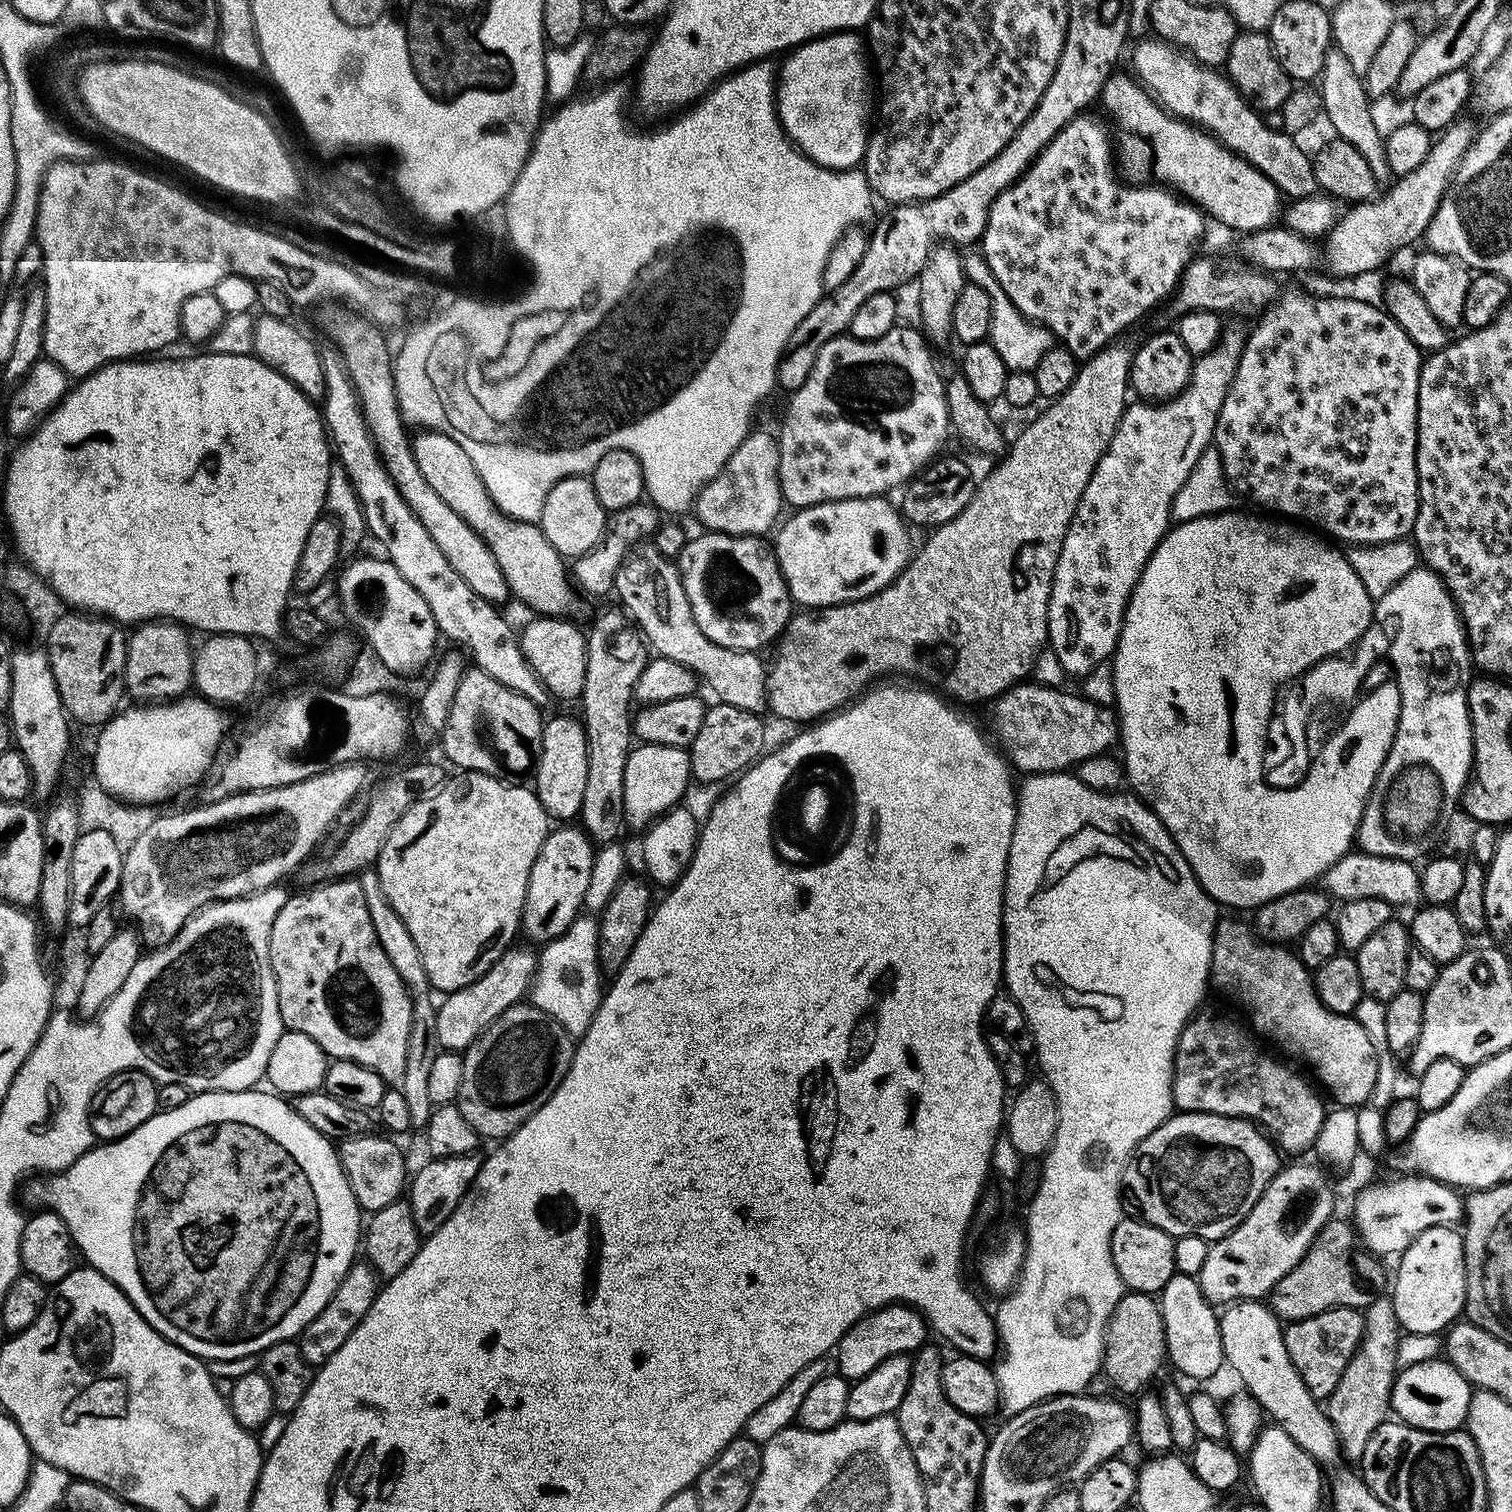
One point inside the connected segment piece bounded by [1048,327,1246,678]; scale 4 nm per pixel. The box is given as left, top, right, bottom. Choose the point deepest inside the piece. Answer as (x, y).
(1123, 513)

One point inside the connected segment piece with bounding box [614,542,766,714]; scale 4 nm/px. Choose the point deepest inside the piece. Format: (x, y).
(649, 585)

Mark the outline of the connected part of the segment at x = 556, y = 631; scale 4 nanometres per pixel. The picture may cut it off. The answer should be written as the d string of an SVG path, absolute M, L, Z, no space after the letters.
M532 618L519 633L520 649L526 662L546 686L549 697L576 700L586 682L586 650L588 642L585 629L571 624L568 618Z

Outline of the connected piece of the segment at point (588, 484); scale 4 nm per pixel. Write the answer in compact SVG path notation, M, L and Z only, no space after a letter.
M583 475L567 476L548 491L538 523L554 550L564 558L575 558L586 555L603 538L609 519L602 502L598 502L598 494L594 494L591 479Z

